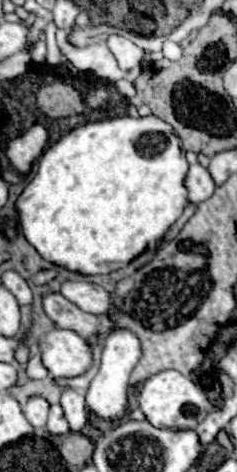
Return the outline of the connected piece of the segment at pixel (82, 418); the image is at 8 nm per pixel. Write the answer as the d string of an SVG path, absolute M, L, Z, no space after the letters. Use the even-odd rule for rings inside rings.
M68 388L68 390L64 390L60 404L64 408L64 416L70 424L70 430L72 432L82 432L82 428L88 422L88 408L86 408L84 396L80 392Z

